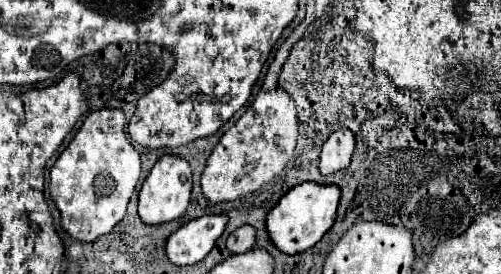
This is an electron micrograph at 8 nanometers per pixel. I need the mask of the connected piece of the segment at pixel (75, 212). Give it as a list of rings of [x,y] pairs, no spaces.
[[[121,109],[91,111],[71,143],[51,167],[49,195],[61,211],[63,229],[79,241],[95,241],[109,233],[125,215],[127,203],[141,175],[141,159],[123,131]]]

